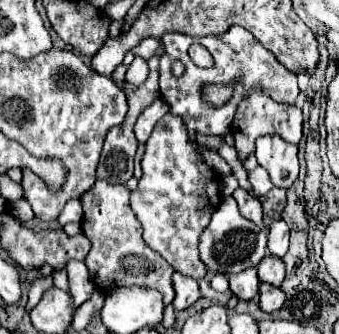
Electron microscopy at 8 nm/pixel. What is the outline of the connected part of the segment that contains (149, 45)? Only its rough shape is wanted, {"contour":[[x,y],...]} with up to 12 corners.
{"contour":[[155,37],[140,41],[131,52],[143,59],[151,59],[161,47]]}

